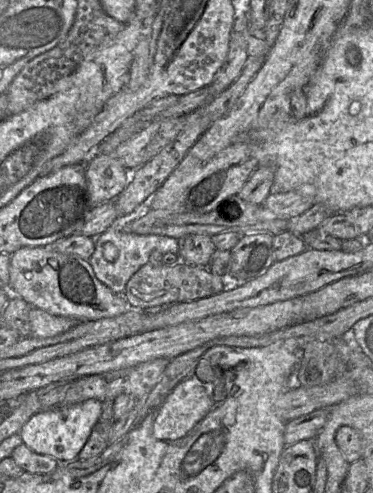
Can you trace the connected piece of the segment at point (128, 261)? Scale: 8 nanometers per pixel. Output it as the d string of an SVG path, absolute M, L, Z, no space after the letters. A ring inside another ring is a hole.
M112 226L107 231L95 238L95 251L89 259L97 278L108 286L114 293L124 295L126 285L131 277L144 265L149 263L152 251L157 250L162 254L179 252L178 239L164 235L138 235L129 233L123 227ZM107 243L115 245L118 256L115 261L107 260L104 256L104 246Z

